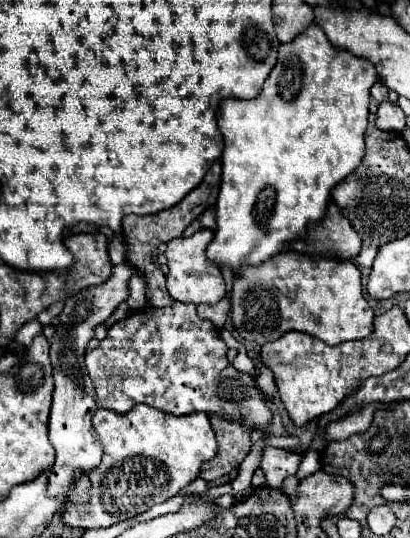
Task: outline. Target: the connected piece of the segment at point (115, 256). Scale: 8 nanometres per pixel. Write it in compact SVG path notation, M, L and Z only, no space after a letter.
M116 235L112 241L110 241L110 261L114 265L118 265L120 261L126 261L126 243L120 235Z

